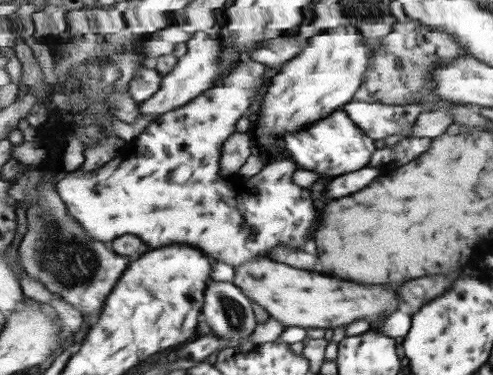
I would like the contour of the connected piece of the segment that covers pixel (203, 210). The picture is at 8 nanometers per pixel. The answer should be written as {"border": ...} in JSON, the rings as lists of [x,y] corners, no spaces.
{"border":[[[252,59],[244,60],[238,62],[237,68],[228,76],[224,78],[219,78],[215,82],[215,86],[203,92],[202,95],[198,95],[192,102],[188,102],[180,108],[172,110],[172,112],[162,114],[162,116],[156,117],[150,122],[150,124],[137,136],[137,138],[126,143],[125,146],[122,146],[118,153],[109,156],[106,163],[96,170],[92,170],[87,173],[82,173],[80,169],[75,171],[68,172],[62,177],[62,181],[58,184],[58,191],[60,196],[66,202],[70,214],[78,220],[82,226],[84,226],[86,232],[94,238],[94,240],[100,240],[100,242],[112,242],[116,237],[125,235],[125,234],[136,234],[144,242],[152,244],[154,248],[160,248],[160,246],[172,246],[172,244],[190,244],[194,248],[200,248],[204,250],[208,256],[214,256],[214,258],[222,258],[226,260],[228,264],[234,264],[234,266],[240,266],[244,262],[248,262],[250,258],[254,256],[269,256],[266,254],[266,250],[270,250],[274,246],[282,245],[290,247],[296,246],[306,246],[308,240],[314,240],[316,234],[314,230],[318,228],[316,222],[320,222],[321,210],[316,208],[312,198],[310,198],[310,192],[304,190],[304,188],[298,188],[298,184],[294,184],[294,173],[296,173],[296,164],[292,160],[288,160],[284,154],[286,152],[282,151],[282,158],[276,160],[270,160],[270,164],[266,164],[264,172],[256,173],[255,175],[244,178],[238,173],[231,176],[222,176],[221,160],[222,160],[222,149],[225,142],[236,132],[236,127],[238,121],[248,115],[248,108],[252,106],[252,100],[254,96],[258,94],[258,88],[262,86],[266,80],[261,76],[254,76],[252,74]]]}

